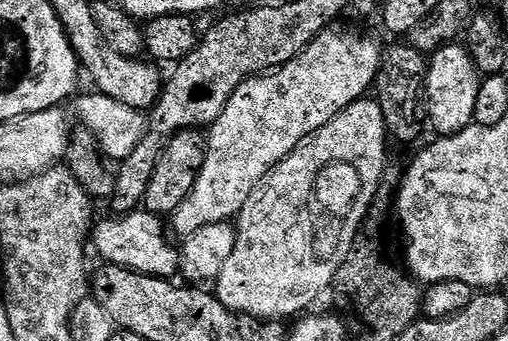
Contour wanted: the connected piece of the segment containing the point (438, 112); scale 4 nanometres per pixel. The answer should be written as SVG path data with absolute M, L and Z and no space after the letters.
M453 42L431 53L428 60L428 76L424 80L424 95L426 97L426 107L428 110L428 118L430 128L436 131L437 137L453 136L462 130L473 127L474 124L474 105L478 98L478 90L480 89L481 75L477 72L474 62L468 54L468 49L463 43Z

